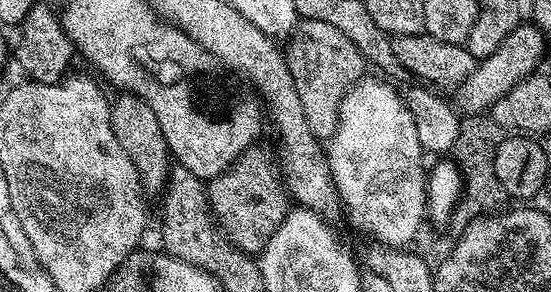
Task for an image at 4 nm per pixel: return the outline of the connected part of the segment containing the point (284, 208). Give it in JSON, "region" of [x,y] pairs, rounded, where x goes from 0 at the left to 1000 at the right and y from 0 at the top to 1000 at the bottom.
{"region":[[[474,503],[448,510],[403,599],[387,606],[376,623],[377,688],[385,699],[385,736],[401,784],[441,866],[470,870],[483,829],[497,805],[497,791],[512,760],[526,712],[526,664],[515,644],[512,596],[503,555],[486,541],[486,524]]]}

